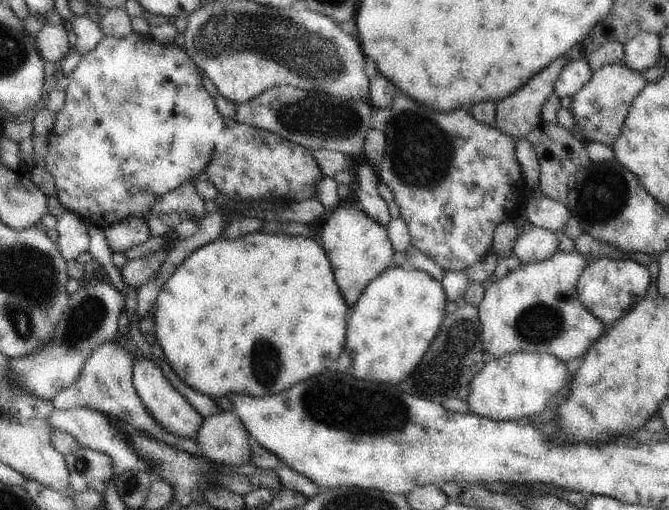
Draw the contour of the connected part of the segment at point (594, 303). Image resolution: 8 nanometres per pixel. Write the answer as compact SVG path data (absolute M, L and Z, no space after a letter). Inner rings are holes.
M602 256L588 262L577 282L577 293L582 304L605 325L613 326L622 317L631 312L636 304L646 298L650 288L650 272L645 267L630 259L616 261Z

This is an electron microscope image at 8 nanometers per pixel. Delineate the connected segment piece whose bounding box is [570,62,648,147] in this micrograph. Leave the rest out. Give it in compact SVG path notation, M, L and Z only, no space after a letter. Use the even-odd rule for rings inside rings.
M623 62L606 65L603 69L597 70L584 88L573 96L570 108L586 142L601 142L612 147L620 136L629 108L638 94L646 88L647 83L641 72L630 70Z

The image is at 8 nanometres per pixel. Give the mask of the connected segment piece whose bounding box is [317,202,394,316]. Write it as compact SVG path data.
M342 203L319 223L318 240L332 265L332 272L340 292L348 307L348 316L358 302L364 289L378 275L393 265L393 248L387 230L368 218L364 211L354 210L349 204Z

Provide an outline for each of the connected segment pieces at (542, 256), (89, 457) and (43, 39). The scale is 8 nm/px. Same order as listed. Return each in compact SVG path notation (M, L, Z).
M532 227L529 232L522 233L513 248L513 255L522 264L539 263L548 260L554 253L560 252L560 232L555 233L542 227Z
M78 448L66 455L70 486L77 493L92 489L103 494L112 480L112 459L108 454L89 449Z
M49 21L37 34L35 40L38 52L45 62L59 62L72 52L68 43L68 33L63 24L53 25Z

